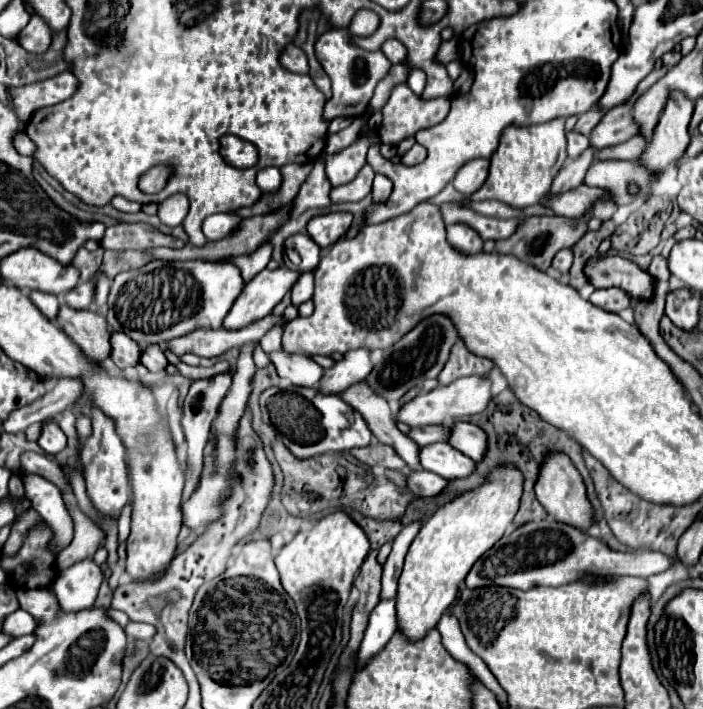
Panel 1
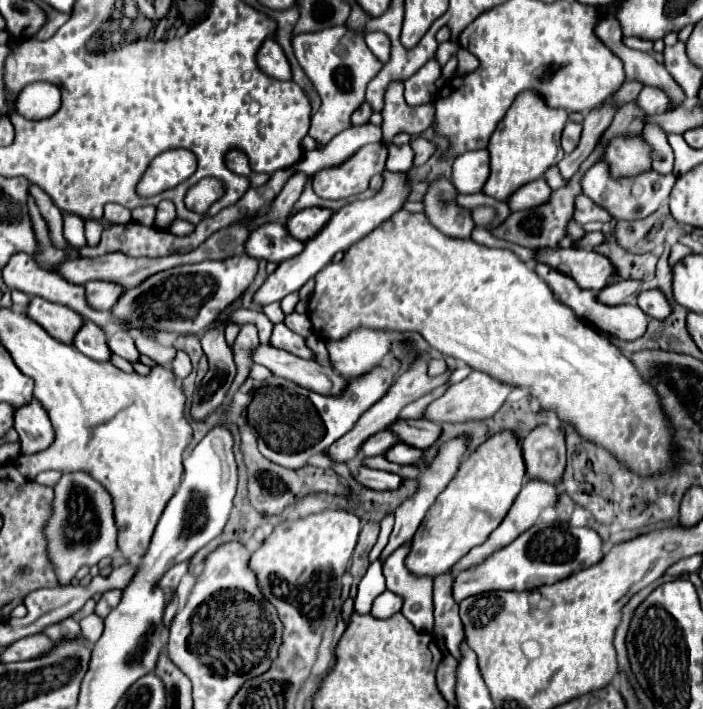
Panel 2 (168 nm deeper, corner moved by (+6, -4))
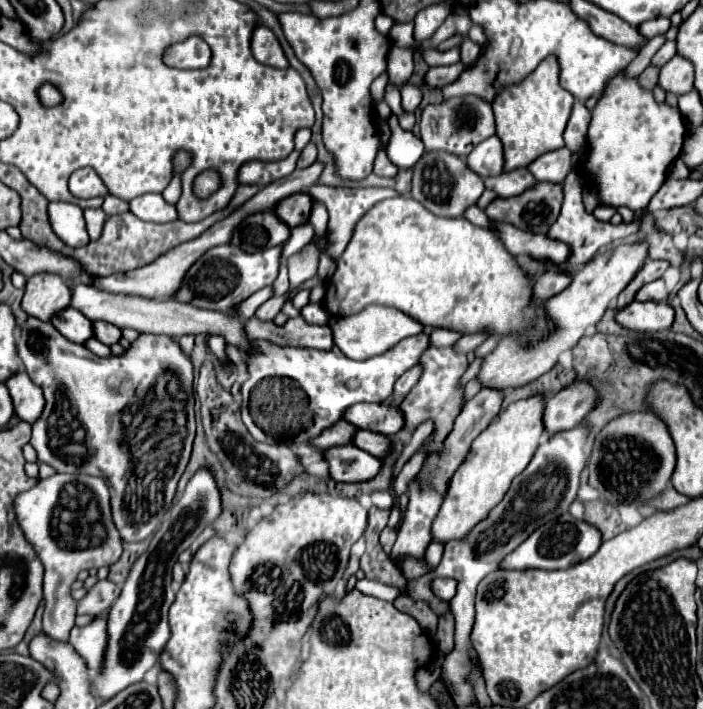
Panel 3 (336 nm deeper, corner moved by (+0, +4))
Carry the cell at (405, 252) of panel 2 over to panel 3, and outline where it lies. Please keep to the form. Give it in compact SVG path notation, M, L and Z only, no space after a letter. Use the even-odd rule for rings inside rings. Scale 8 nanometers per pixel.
M396 196L390 200L382 200L378 202L378 206L372 206L354 226L352 238L344 250L344 254L338 260L338 268L328 284L326 296L324 296L324 306L328 308L328 312L332 316L350 316L360 312L362 308L366 308L368 304L382 304L382 306L394 306L398 310L402 310L404 314L412 316L414 320L418 320L424 326L446 326L464 334L472 334L478 330L490 330L490 334L504 334L504 336L512 336L518 334L520 330L526 328L526 324L532 320L532 314L536 310L536 306L530 306L532 302L532 286L530 286L530 278L524 276L522 268L518 266L516 258L512 254L508 254L504 250L504 244L486 228L474 226L472 222L468 222L466 218L440 218L436 214L432 214L430 210L426 210L420 202L414 202L414 198L410 196Z

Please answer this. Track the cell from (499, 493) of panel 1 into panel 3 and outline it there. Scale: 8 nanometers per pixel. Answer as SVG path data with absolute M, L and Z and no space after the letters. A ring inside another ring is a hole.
M536 394L512 402L472 442L466 460L460 464L460 468L454 472L450 480L442 508L432 524L432 536L438 542L446 544L450 540L464 538L502 500L502 496L510 488L510 482L528 466L530 458L534 456L534 450L538 448L540 436L544 432L544 422L542 422L544 404L546 404L544 394Z

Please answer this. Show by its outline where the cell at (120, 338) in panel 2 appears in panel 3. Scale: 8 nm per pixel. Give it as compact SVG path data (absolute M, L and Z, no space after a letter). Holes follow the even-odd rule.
M92 322L92 324L94 324L94 336L106 346L116 344L122 336L120 328L116 328L114 324L108 324L108 322Z

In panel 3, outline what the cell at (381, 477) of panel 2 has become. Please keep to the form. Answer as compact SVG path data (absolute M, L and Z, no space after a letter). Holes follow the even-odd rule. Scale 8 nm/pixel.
M332 446L324 450L328 474L336 482L370 480L380 470L380 460L356 446Z

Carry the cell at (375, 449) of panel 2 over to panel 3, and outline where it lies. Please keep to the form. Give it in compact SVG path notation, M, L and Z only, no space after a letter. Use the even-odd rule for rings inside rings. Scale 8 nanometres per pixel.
M338 422L338 426L332 426L330 430L326 430L326 434L318 434L318 438L314 438L314 442L308 442L316 448L330 448L330 446L340 446L340 444L350 444L352 436L354 436L356 428L348 422Z

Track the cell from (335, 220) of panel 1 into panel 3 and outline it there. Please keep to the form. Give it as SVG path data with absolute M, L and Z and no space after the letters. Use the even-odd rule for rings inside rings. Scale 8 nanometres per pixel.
M302 192L302 194L292 194L290 198L282 198L282 202L274 206L274 214L278 214L282 222L294 228L308 222L310 208L312 208L312 198L306 192Z

